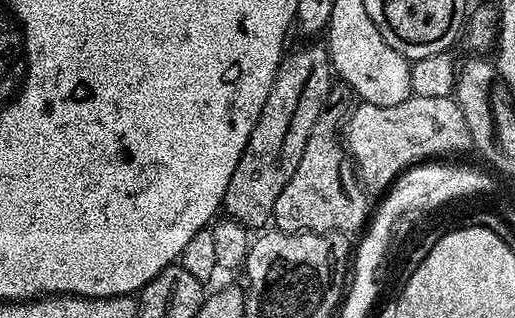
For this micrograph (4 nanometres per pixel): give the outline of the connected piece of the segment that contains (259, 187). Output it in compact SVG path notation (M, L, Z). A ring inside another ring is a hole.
M308 42L305 48L296 48L285 55L276 81L270 86L270 94L266 98L266 106L262 106L262 114L250 130L250 138L246 142L246 150L242 150L242 158L238 158L238 166L234 166L234 178L230 178L230 186L226 186L226 194L222 208L231 219L237 220L249 230L263 229L264 223L272 220L274 202L278 202L278 194L294 178L294 170L298 170L298 162L302 162L302 150L306 150L306 142L310 138L310 130L314 130L314 122L318 122L321 112L325 111L328 95L332 92L334 73L329 67L327 47L323 43Z

